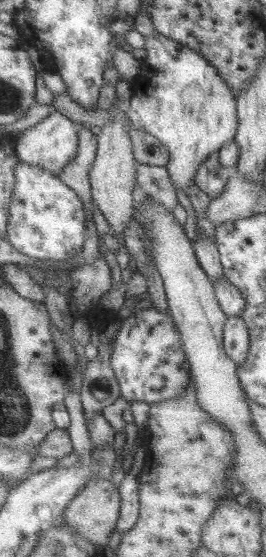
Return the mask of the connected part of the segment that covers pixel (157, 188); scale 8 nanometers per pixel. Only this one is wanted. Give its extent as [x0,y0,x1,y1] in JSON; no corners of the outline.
[138,164,179,209]

